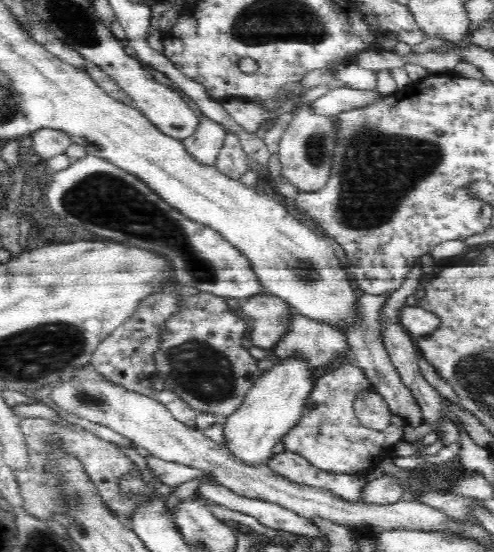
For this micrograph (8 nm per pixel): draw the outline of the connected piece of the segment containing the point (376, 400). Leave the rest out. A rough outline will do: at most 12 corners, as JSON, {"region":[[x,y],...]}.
{"region":[[373,388],[359,389],[352,408],[361,425],[380,433],[395,418]]}

